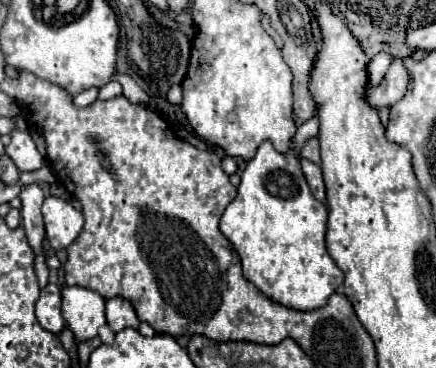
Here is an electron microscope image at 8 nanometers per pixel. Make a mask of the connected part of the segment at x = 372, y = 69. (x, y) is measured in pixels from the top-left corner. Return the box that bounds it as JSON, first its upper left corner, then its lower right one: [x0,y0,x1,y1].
[367,50,397,90]

